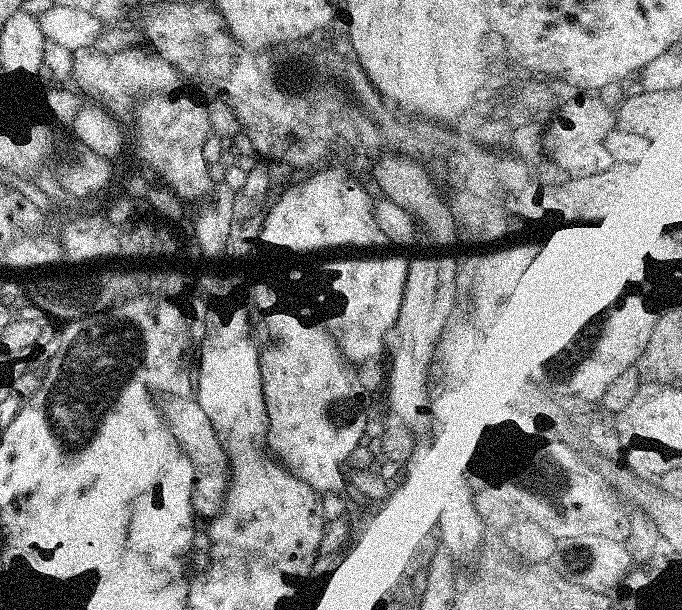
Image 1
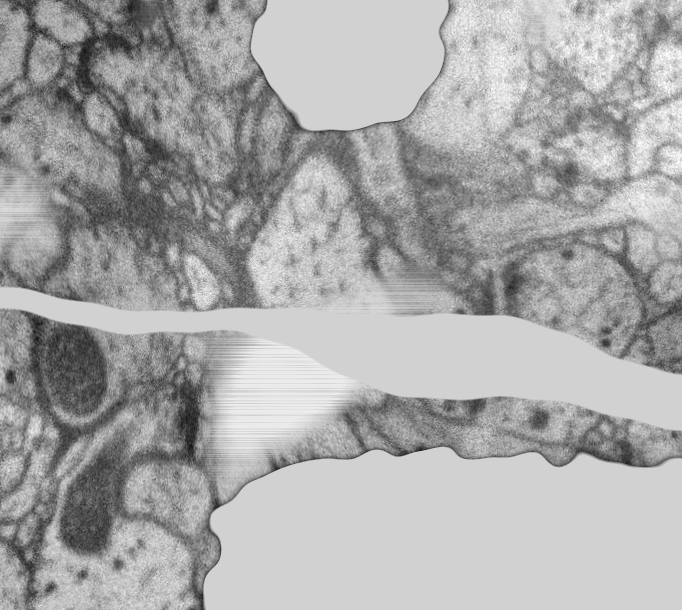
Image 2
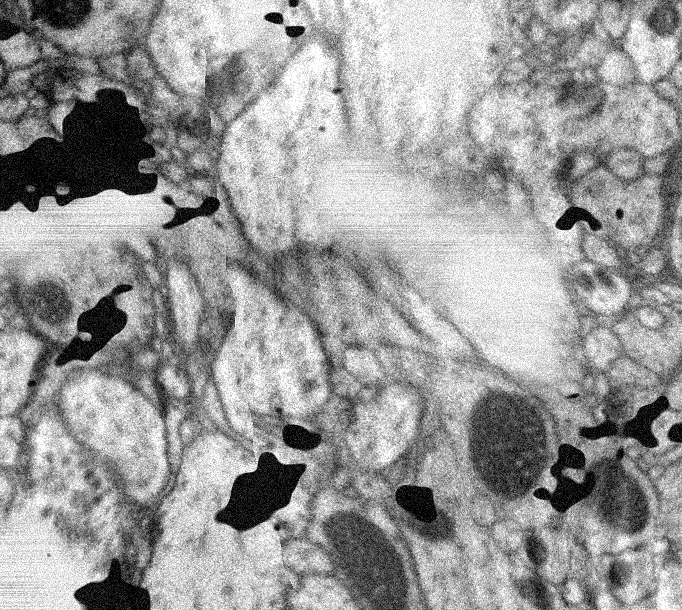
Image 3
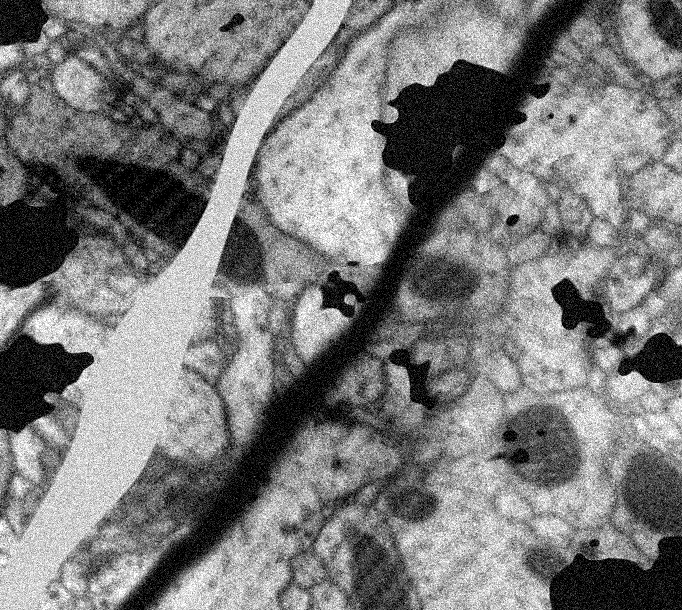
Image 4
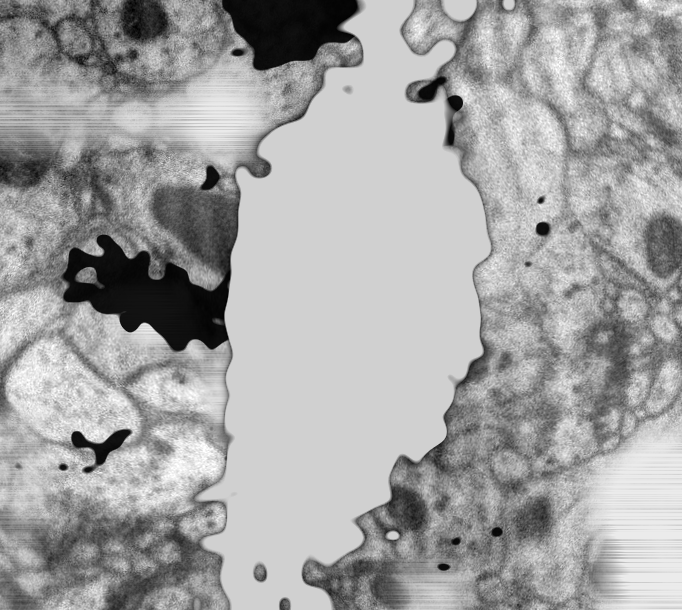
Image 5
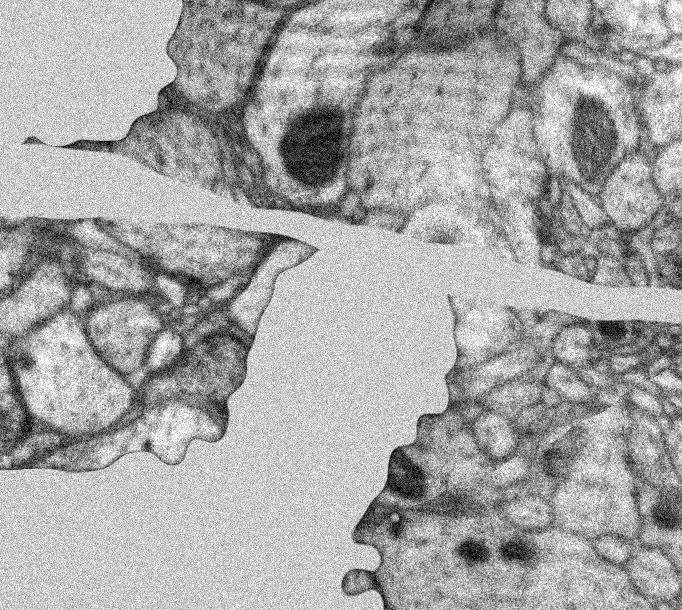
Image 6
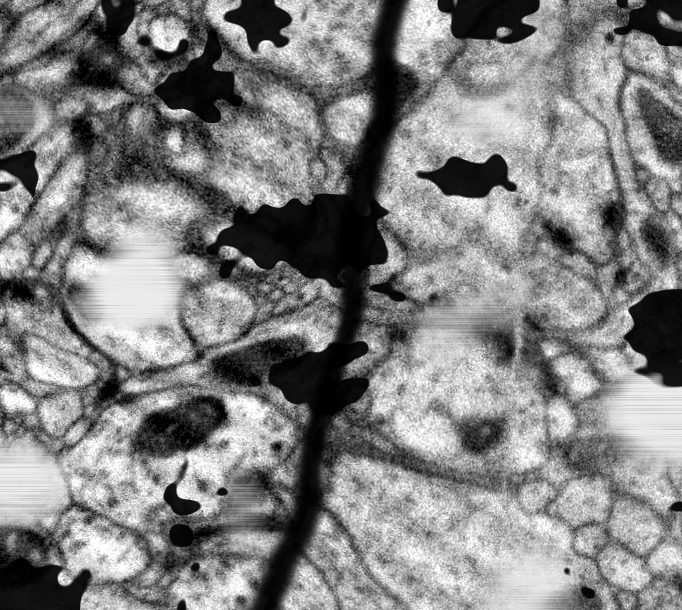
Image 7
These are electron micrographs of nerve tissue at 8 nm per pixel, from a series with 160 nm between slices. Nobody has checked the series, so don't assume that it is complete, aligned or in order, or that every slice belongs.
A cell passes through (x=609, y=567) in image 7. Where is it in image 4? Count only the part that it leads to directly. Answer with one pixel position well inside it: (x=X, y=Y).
(x=610, y=553)

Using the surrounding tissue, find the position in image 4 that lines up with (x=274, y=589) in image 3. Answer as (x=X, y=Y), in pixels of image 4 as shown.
(x=289, y=562)

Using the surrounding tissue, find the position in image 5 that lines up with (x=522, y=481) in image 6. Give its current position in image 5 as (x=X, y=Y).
(x=493, y=556)

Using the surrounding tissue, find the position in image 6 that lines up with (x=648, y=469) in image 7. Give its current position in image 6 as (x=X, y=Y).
(x=654, y=472)

